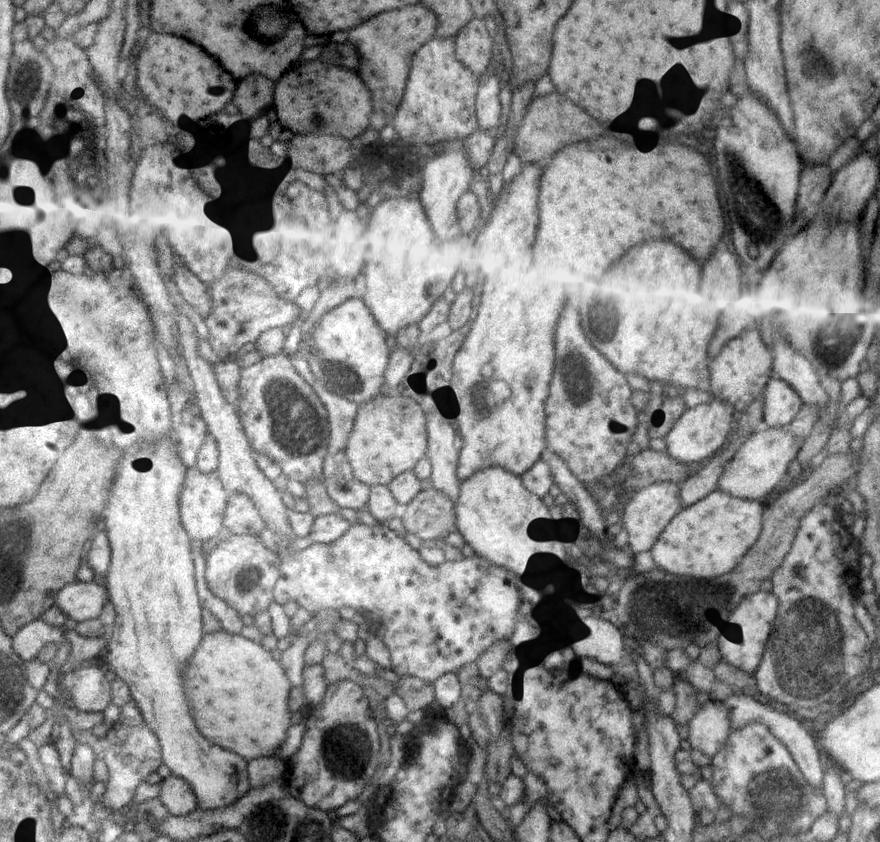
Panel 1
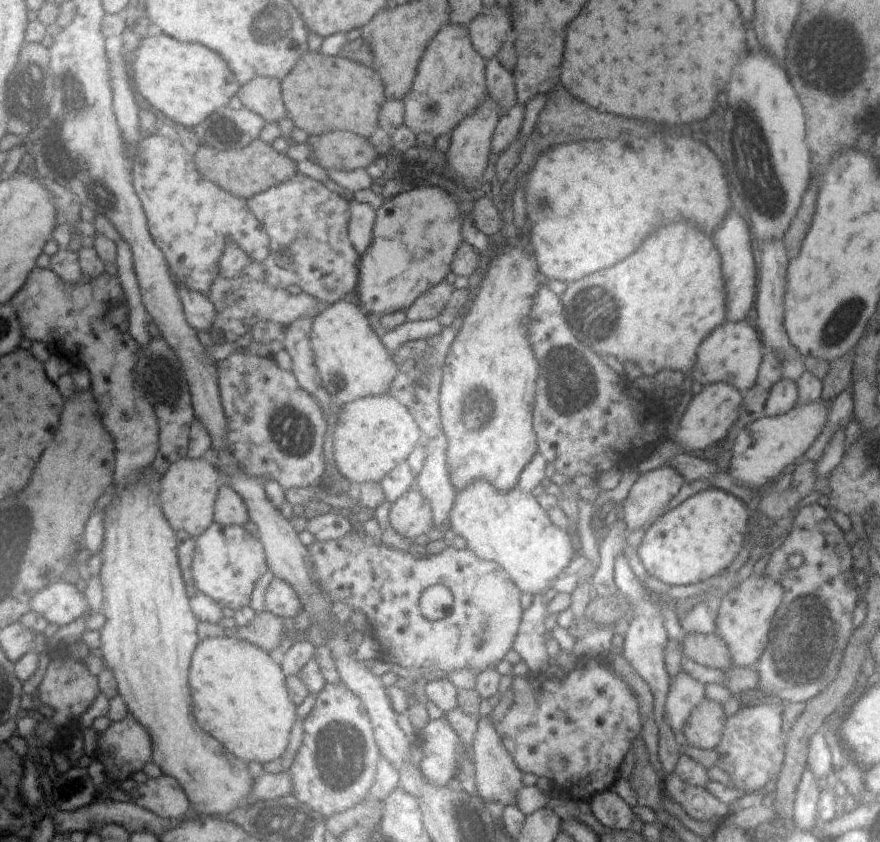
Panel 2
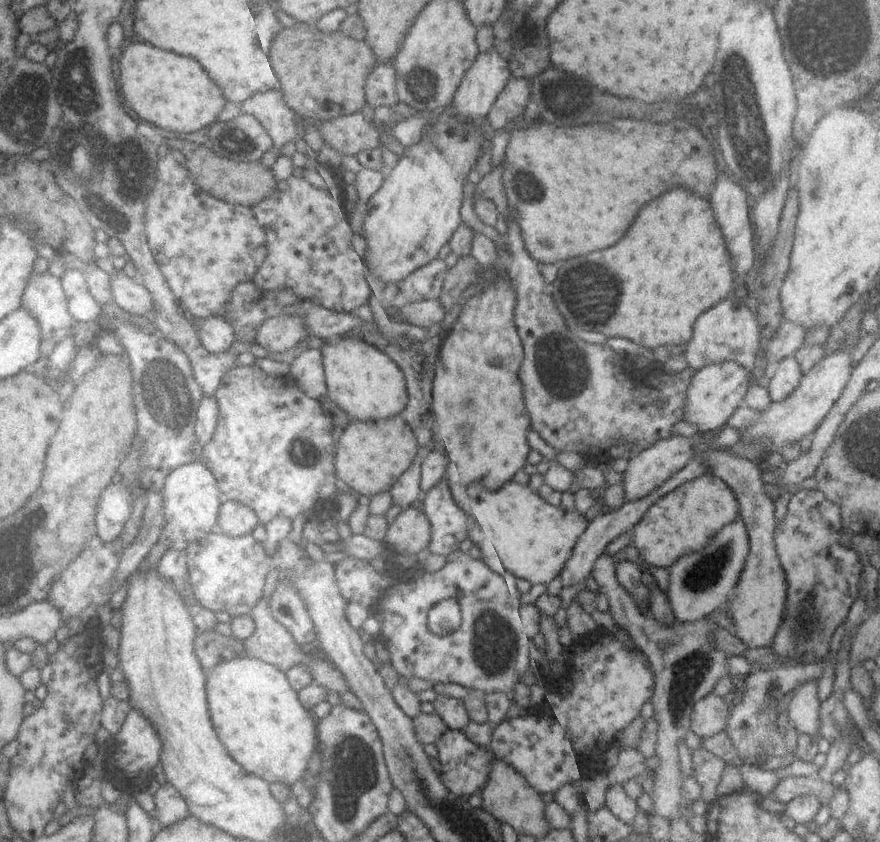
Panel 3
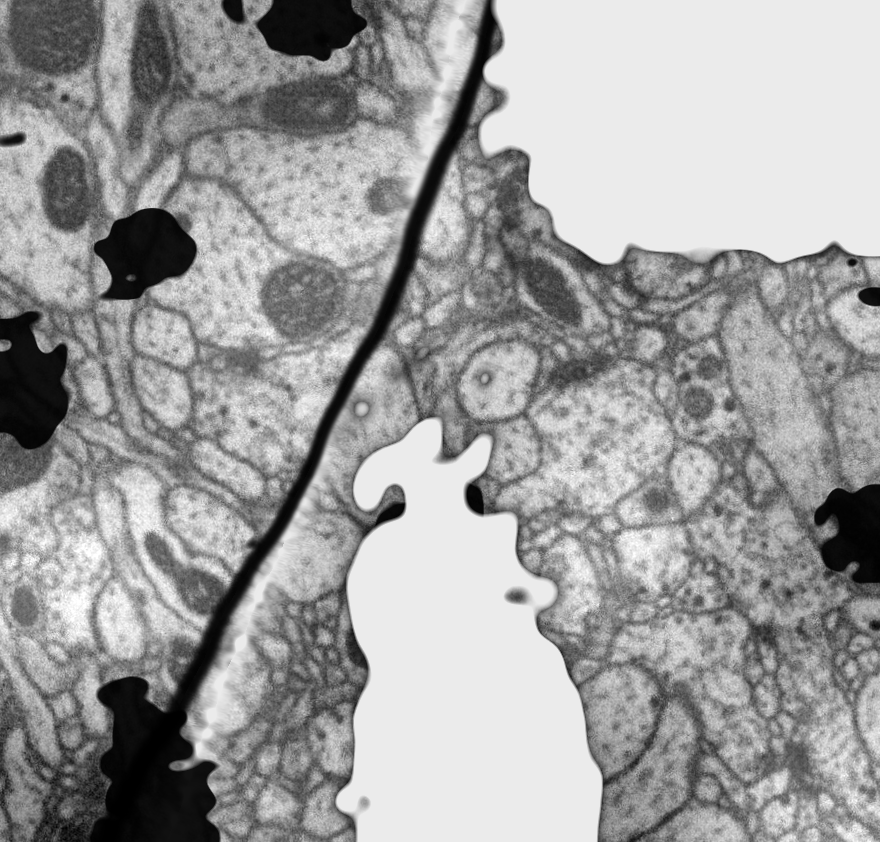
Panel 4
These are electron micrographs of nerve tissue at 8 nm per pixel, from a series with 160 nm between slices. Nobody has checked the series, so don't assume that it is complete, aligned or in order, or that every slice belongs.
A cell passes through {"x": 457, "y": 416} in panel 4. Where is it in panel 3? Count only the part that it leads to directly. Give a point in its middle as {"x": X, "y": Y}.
{"x": 404, "y": 494}

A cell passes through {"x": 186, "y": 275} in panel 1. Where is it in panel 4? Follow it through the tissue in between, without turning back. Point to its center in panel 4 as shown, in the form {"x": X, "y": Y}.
{"x": 650, "y": 340}

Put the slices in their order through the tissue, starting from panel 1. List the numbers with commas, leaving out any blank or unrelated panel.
1, 2, 3, 4

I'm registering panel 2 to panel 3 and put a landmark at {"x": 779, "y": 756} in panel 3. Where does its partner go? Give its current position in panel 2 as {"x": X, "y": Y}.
{"x": 785, "y": 771}

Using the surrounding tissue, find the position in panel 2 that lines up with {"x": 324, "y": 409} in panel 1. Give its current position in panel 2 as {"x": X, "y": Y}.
{"x": 312, "y": 408}

